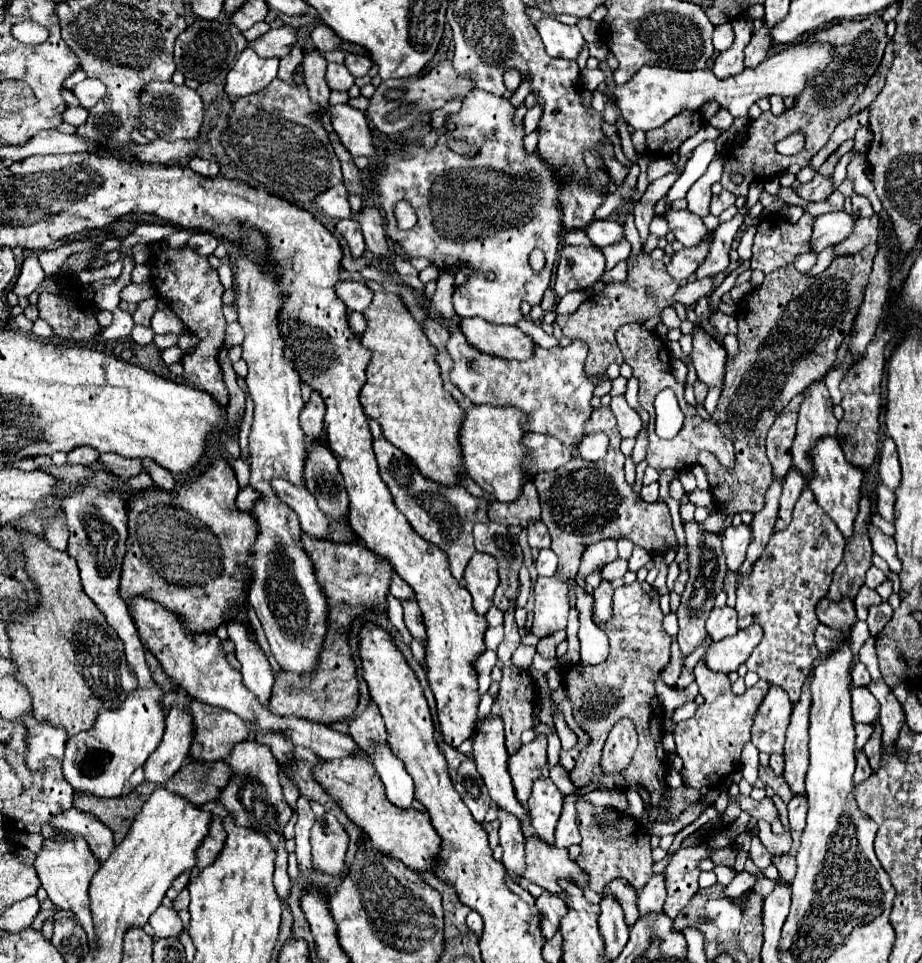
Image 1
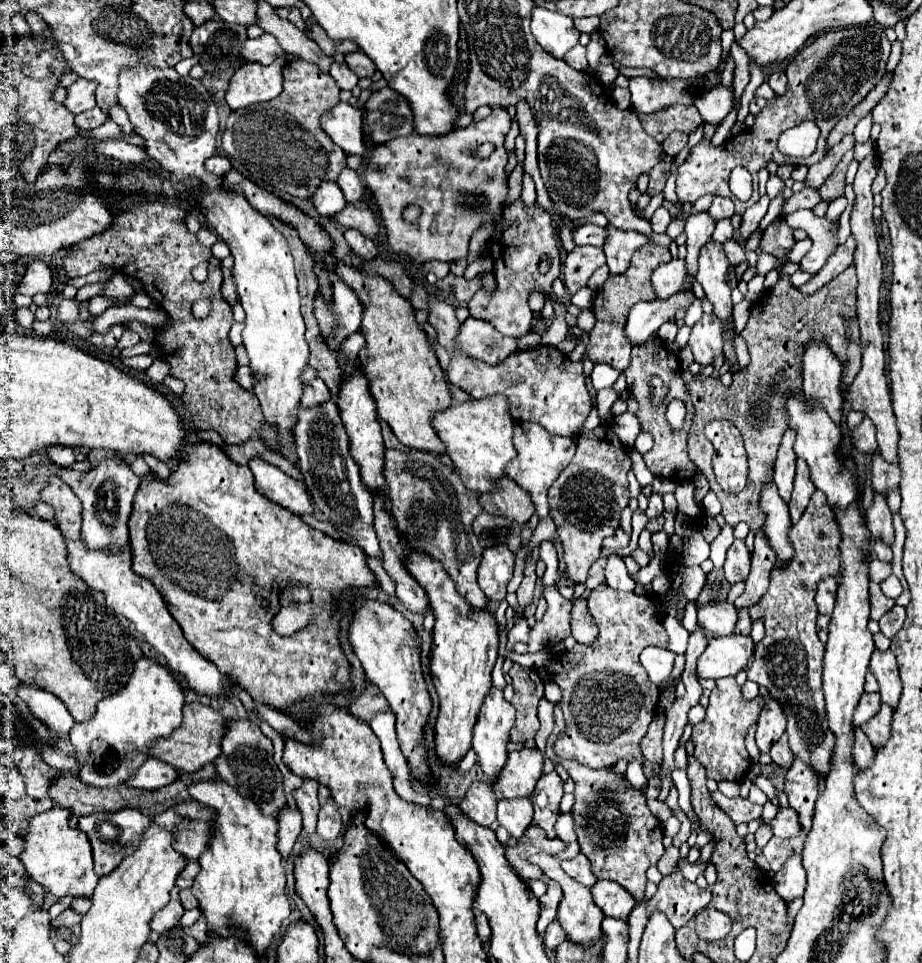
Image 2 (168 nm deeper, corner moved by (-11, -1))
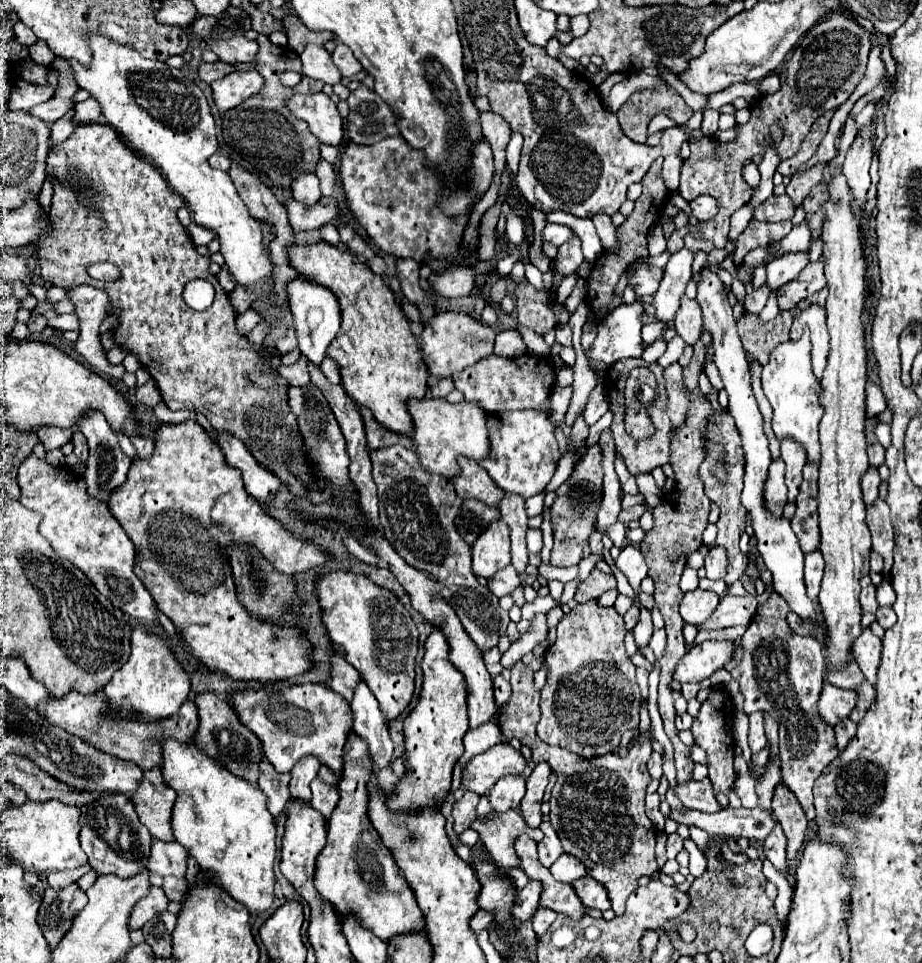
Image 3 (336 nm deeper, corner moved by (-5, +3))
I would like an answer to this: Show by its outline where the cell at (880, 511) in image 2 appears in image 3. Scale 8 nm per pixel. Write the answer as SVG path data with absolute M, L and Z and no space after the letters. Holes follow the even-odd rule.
M872 465L866 469L866 473L862 475L860 487L862 487L862 495L864 495L864 503L872 505L874 499L878 499L878 485L880 485L880 475L878 469L874 469Z

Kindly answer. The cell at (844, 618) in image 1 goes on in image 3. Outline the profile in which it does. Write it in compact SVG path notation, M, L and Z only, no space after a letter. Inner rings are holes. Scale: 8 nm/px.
M818 549L812 551L812 553L806 553L806 557L804 557L804 581L806 581L808 595L814 601L818 599L818 589L820 589L822 575L824 575L824 559L822 559L822 553Z

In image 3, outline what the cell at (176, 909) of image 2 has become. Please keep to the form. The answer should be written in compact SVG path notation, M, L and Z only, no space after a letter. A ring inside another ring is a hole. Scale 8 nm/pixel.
M150 887L150 891L148 891L148 895L146 897L142 897L136 905L134 905L134 909L132 909L132 913L130 913L130 929L134 931L134 929L140 929L146 921L150 921L150 917L154 917L154 915L158 915L162 909L166 909L168 907L168 899L166 899L166 895L164 895L164 891L160 889L160 887Z

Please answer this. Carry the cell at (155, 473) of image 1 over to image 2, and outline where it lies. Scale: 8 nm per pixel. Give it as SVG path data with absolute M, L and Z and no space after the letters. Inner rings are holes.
M144 455L144 461L150 465L150 470L158 479L162 479L162 481L166 481L168 477L170 477L170 467L166 465L166 463L162 463L162 461L158 461L158 459L152 457L151 455Z

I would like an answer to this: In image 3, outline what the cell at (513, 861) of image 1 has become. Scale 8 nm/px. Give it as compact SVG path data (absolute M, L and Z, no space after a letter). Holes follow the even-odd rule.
M506 775L490 789L490 803L494 811L516 809L524 797L526 779L522 775Z

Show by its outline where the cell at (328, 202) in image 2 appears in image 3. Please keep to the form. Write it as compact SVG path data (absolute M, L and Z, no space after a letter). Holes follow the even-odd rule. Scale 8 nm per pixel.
M306 173L306 175L298 175L292 185L292 197L304 205L314 205L322 195L320 195L320 185L314 173Z

